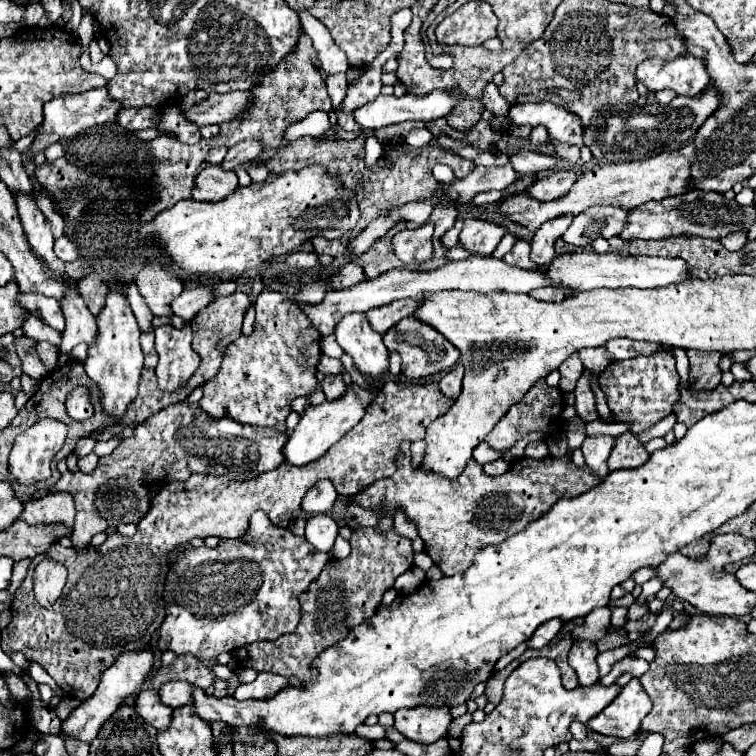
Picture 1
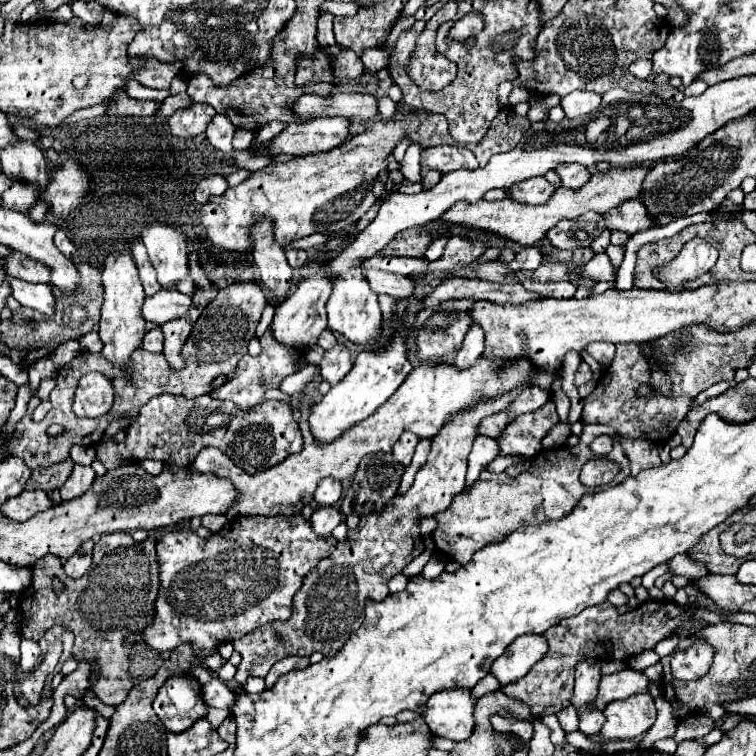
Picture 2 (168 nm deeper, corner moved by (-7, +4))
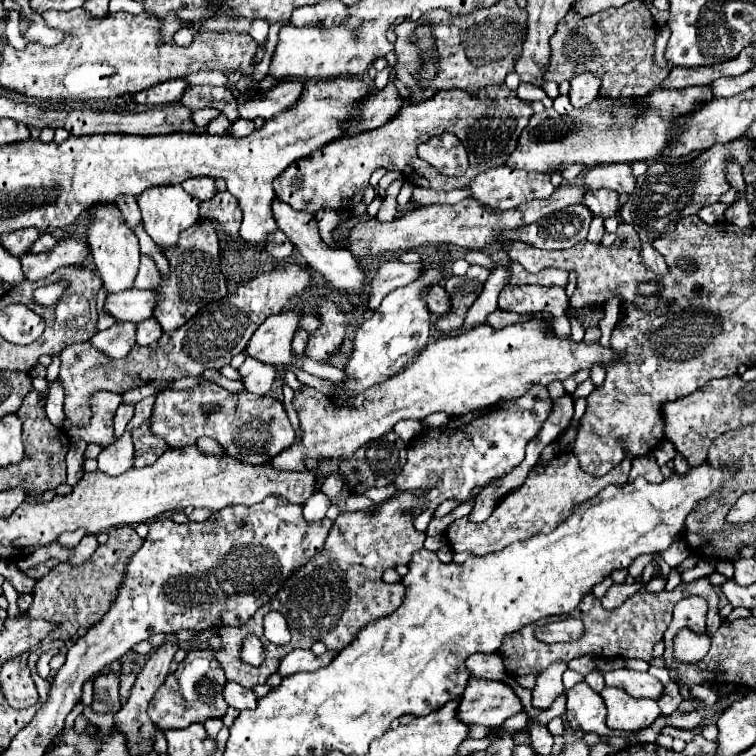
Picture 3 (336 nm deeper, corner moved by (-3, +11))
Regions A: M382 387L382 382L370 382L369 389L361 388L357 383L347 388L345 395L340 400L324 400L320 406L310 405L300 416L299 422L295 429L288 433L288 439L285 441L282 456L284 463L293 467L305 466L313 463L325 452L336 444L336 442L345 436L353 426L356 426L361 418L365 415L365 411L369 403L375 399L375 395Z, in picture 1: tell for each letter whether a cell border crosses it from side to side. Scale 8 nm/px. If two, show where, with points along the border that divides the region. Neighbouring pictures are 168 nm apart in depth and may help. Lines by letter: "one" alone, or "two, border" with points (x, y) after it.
A: one

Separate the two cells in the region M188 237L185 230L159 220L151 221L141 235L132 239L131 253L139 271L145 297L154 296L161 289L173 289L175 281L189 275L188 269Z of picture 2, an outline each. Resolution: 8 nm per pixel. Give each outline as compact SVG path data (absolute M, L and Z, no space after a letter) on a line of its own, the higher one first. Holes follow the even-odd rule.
M153 220L142 229L141 238L162 289L173 289L175 281L189 275L185 230Z
M141 235L132 239L131 253L139 271L139 278L145 292L145 297L154 296L154 294L162 289L162 285L157 279L156 270L152 267Z

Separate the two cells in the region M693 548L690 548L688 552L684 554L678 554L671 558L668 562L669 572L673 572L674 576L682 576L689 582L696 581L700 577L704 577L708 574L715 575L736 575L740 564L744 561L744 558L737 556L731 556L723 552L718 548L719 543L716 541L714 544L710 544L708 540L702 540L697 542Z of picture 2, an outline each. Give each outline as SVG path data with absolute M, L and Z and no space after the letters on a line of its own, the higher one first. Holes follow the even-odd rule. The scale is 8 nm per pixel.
M708 540L697 542L693 548L688 550L690 558L704 563L708 568L709 574L715 575L736 575L740 564L744 558L731 556L718 548L719 543L716 541L710 544Z
M686 552L671 558L668 565L669 572L673 572L674 576L682 576L689 582L696 581L700 577L702 578L709 574L708 568L704 563L690 558Z

